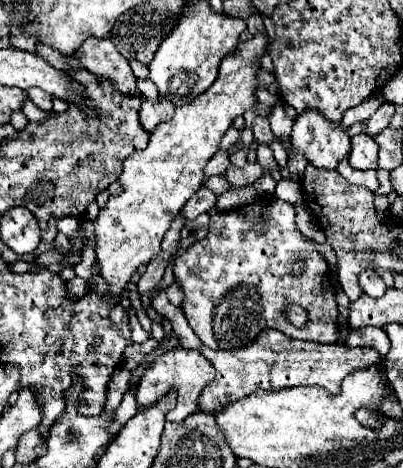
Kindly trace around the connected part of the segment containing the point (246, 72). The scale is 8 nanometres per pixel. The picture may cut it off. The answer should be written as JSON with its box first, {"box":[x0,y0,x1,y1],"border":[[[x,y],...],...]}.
{"box":[95,34,267,296],"border":[[[255,34],[239,44],[235,54],[221,60],[219,76],[211,88],[195,96],[191,102],[177,106],[173,118],[151,132],[149,146],[133,152],[123,162],[123,172],[119,176],[123,192],[111,196],[105,210],[101,210],[95,220],[97,264],[101,266],[101,276],[107,280],[113,296],[121,296],[139,266],[149,264],[159,256],[171,220],[175,220],[183,204],[203,186],[203,168],[219,150],[225,130],[237,116],[257,104],[257,72],[267,44],[267,34]]]}

